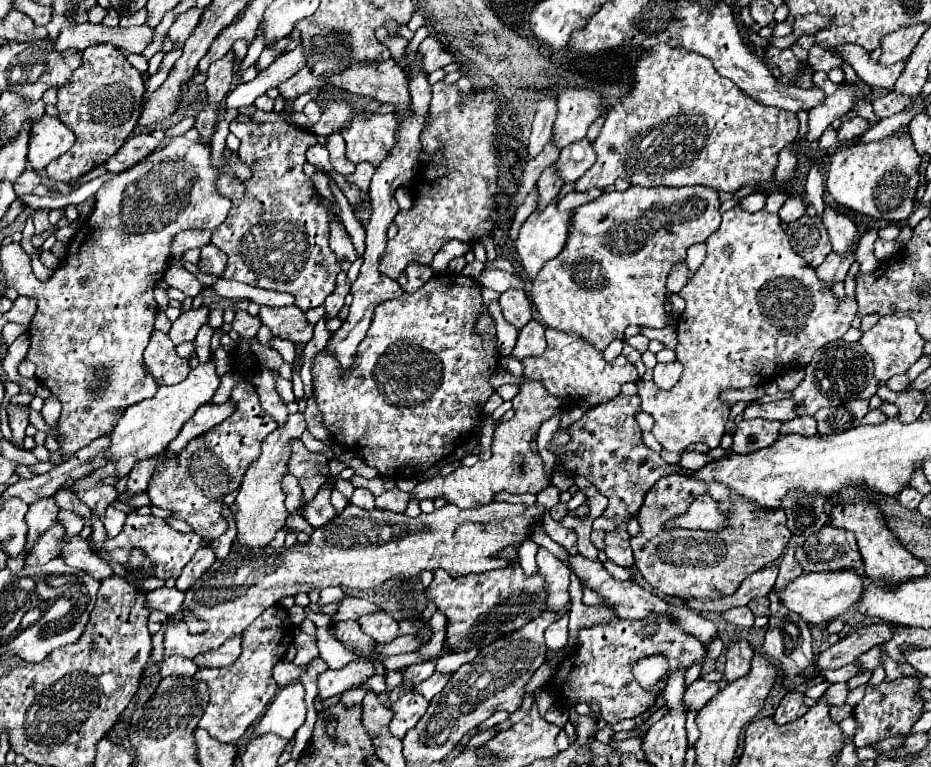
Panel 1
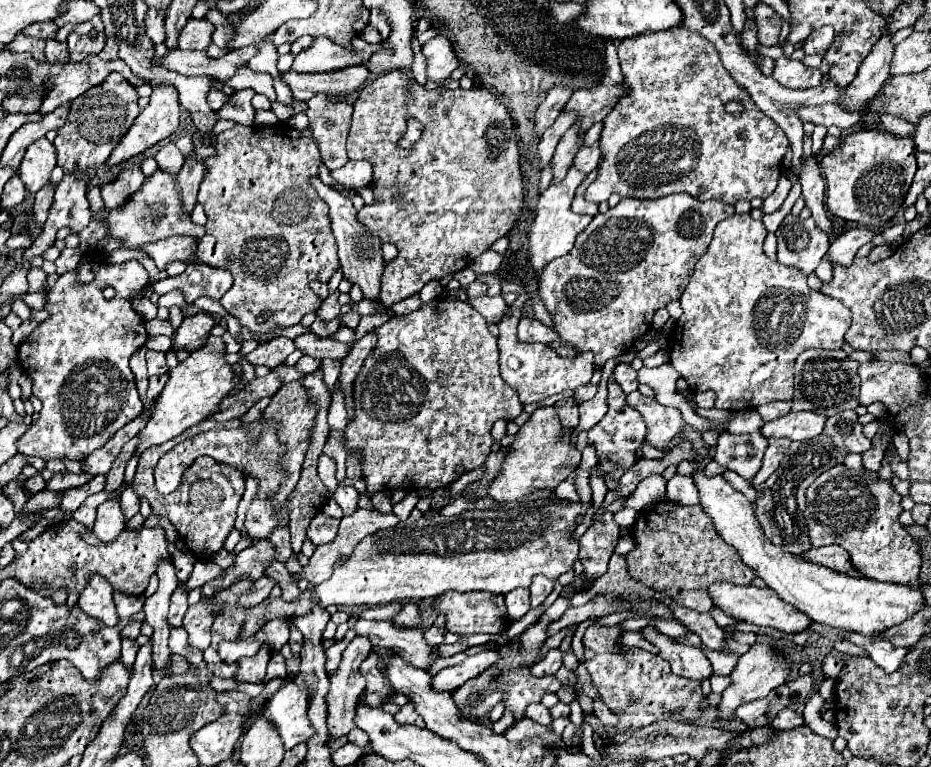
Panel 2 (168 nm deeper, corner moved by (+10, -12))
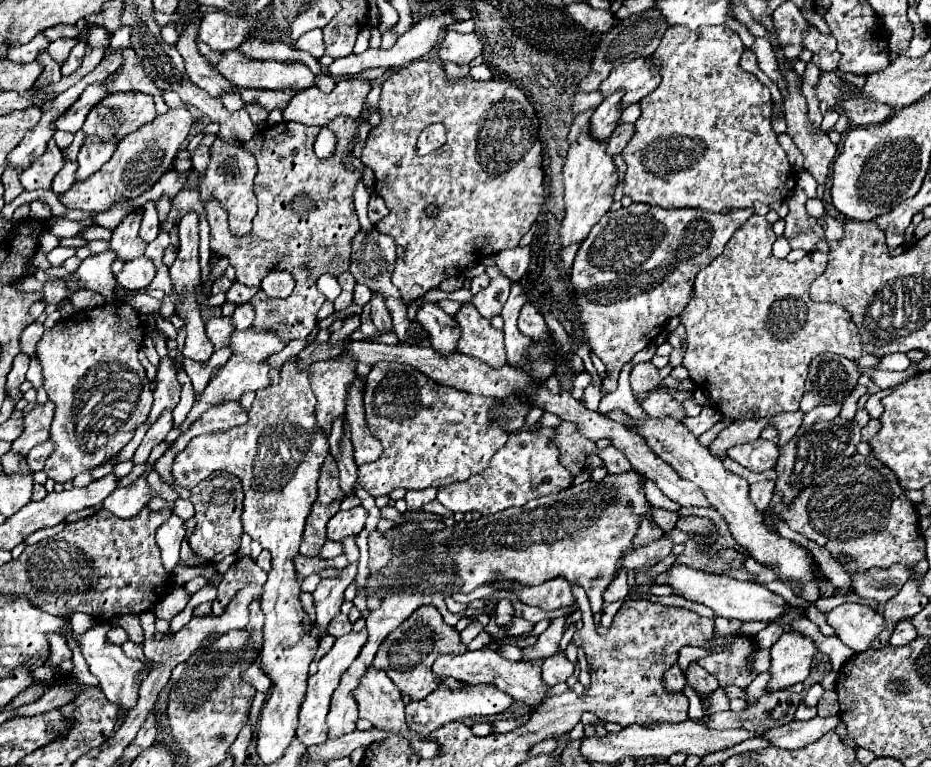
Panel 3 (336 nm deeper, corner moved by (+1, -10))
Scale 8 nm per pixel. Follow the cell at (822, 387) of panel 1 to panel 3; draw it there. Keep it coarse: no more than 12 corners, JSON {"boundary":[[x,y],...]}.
{"boundary":[[820,354],[810,364],[802,412],[844,402],[856,362]]}

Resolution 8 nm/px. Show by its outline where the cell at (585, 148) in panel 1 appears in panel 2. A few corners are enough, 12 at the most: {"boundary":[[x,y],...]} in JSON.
{"boundary":[[599,144],[583,146],[573,168],[589,174],[599,162]]}

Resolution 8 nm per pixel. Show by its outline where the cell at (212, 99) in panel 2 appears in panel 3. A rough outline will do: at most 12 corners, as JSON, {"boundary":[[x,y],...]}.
{"boundary":[[246,104],[255,125],[266,121],[267,111],[258,105]]}

